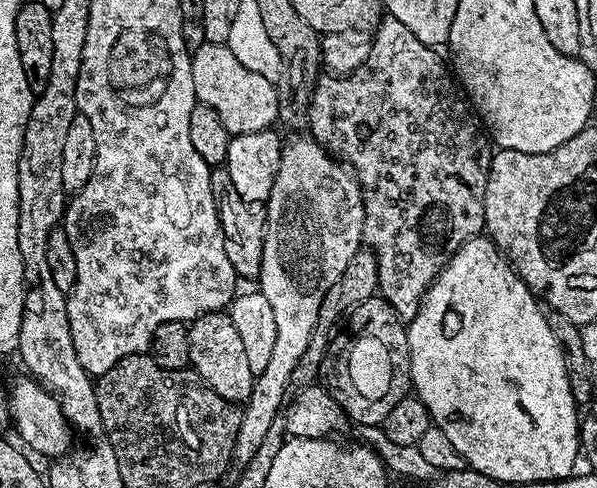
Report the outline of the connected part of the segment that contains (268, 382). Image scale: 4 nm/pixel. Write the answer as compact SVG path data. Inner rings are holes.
M306 134L295 136L298 136L295 140L287 139L283 143L280 170L276 170L272 194L264 202L266 225L262 231L262 261L256 284L272 306L272 315L276 318L276 342L272 345L268 366L264 366L264 370L255 375L252 394L242 408L242 421L236 434L233 459L233 463L238 466L248 463L256 454L256 450L260 450L260 442L264 442L268 430L272 430L272 426L279 419L291 387L292 370L308 345L308 338L316 325L320 302L340 274L347 269L352 256L364 244L364 202L357 176L341 159L331 156L317 140Z

